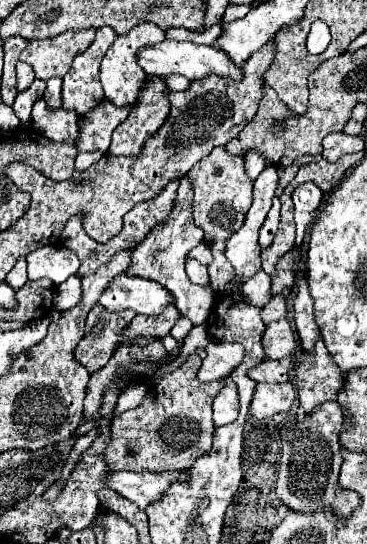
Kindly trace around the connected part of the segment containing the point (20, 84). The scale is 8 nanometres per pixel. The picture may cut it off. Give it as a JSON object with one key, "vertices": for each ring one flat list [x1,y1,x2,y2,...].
{"vertices":[[19,61,17,63,17,89,19,91,25,91,35,79,35,73,33,73,33,67,29,67,27,63]]}

